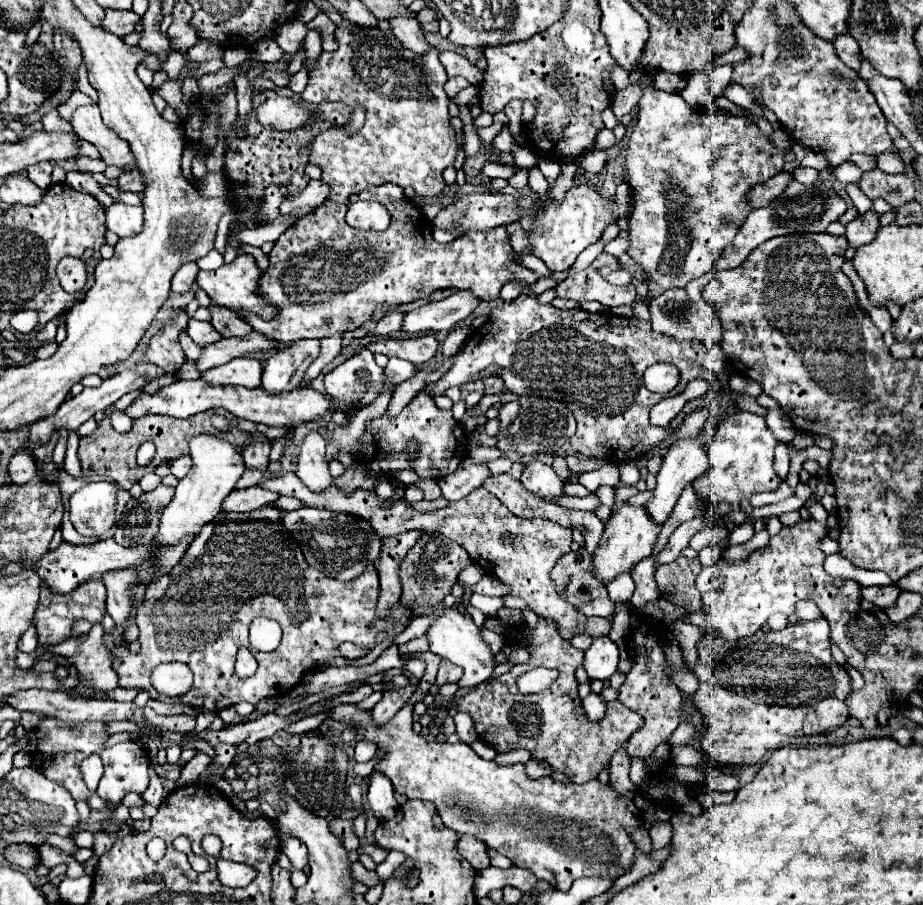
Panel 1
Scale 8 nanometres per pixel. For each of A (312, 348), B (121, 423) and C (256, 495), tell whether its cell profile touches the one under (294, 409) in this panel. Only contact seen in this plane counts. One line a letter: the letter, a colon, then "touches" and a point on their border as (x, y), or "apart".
A: touches (277, 393)
B: touches (128, 416)
C: apart

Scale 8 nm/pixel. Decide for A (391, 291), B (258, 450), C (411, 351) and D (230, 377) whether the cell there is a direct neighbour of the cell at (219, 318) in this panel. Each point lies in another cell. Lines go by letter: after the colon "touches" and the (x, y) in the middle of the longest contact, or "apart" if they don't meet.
A: touches (248, 323)
B: apart
C: apart
D: apart

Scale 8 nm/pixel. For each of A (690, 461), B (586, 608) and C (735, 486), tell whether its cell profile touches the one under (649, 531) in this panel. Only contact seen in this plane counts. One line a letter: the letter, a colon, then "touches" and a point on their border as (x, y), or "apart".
A: touches (651, 517)
B: touches (593, 573)
C: apart

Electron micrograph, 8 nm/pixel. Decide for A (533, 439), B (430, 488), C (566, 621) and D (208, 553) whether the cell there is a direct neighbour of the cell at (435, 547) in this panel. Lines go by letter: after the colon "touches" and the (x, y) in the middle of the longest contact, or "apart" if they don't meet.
A: apart
B: apart
C: touches (452, 540)
D: touches (406, 608)

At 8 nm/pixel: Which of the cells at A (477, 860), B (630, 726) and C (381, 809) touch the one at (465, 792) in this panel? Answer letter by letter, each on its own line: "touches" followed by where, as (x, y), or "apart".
A: touches (475, 838)
B: touches (584, 782)
C: touches (387, 778)

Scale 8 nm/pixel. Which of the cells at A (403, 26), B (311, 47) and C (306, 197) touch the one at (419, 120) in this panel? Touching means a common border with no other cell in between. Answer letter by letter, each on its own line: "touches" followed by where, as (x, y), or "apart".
A: touches (407, 49)
B: touches (315, 63)
C: touches (328, 187)

